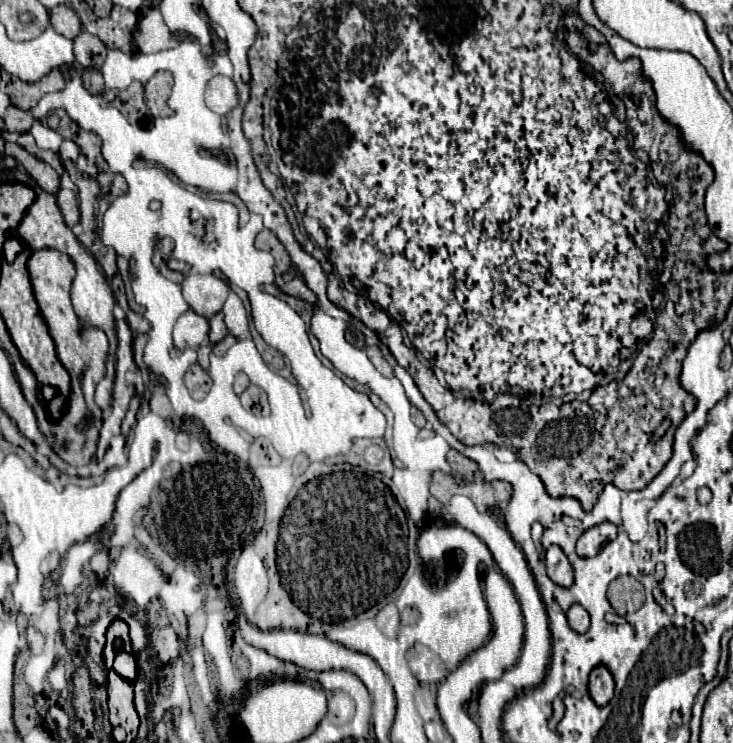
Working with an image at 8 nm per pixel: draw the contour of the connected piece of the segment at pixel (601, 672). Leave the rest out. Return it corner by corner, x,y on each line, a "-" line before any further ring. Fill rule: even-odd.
604,665
594,667
590,673
590,697
594,699
594,703
606,705
612,699
612,693
614,693
612,673

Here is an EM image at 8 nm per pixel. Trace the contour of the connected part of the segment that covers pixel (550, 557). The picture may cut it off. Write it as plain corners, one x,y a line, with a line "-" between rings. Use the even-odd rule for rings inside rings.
552,545
546,551
546,569
548,569
548,577
556,585
570,587
574,583
574,569
572,569
570,561
566,559
566,555
556,545

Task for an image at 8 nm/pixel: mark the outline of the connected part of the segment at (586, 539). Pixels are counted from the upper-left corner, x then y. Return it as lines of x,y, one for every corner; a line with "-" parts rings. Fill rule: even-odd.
600,523
590,527
588,531
584,531
576,543
576,553
580,557
594,557
598,555
598,551
602,549
604,543
616,539
616,525
614,523

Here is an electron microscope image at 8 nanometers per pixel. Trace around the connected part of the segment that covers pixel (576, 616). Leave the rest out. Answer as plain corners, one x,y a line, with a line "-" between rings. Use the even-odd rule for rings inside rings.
572,605
566,613
568,617
568,625
576,631
576,633
586,633
590,627
590,615
582,605

